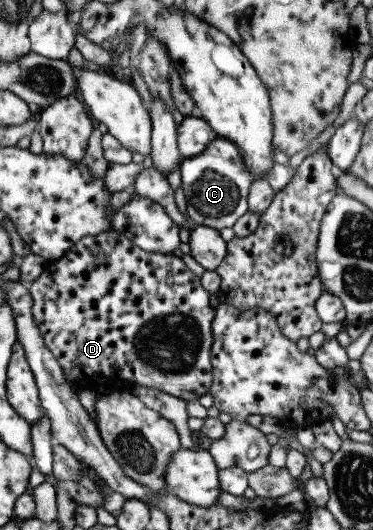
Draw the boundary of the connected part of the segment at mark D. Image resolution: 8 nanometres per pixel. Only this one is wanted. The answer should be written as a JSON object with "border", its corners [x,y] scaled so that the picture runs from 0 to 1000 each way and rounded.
{"border":[[[284,436],[252,445],[228,445],[206,453],[174,475],[174,483],[155,487],[150,492],[123,494],[115,504],[110,519],[86,532],[80,555],[83,596],[88,608],[110,630],[115,651],[142,670],[153,687],[169,700],[174,717],[198,726],[236,725],[268,709],[287,717],[311,721],[314,726],[343,725],[359,721],[373,728],[397,728],[399,732],[418,732],[442,743],[458,743],[469,751],[485,755],[517,755],[539,747],[539,743],[558,740],[566,725],[566,685],[563,685],[563,657],[568,649],[568,630],[563,621],[563,608],[571,600],[574,583],[560,577],[560,557],[555,549],[536,540],[536,525],[523,521],[512,509],[504,509],[485,487],[456,479],[421,479],[421,475],[389,475],[375,472],[357,457],[330,449],[324,442],[303,436]]]}

